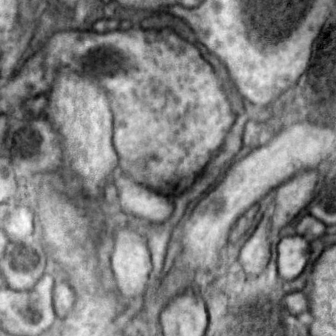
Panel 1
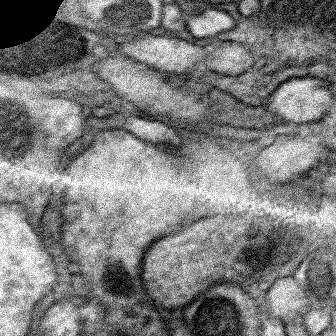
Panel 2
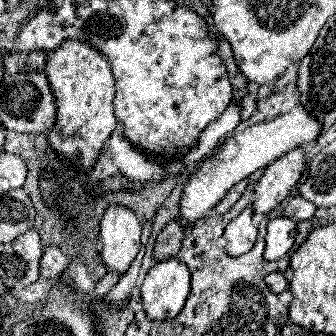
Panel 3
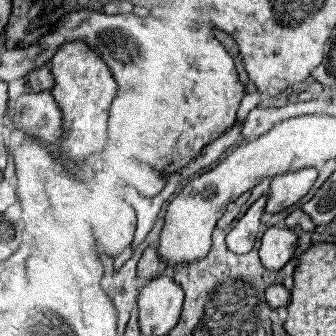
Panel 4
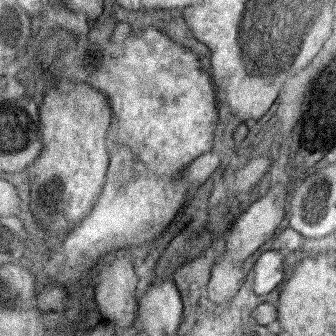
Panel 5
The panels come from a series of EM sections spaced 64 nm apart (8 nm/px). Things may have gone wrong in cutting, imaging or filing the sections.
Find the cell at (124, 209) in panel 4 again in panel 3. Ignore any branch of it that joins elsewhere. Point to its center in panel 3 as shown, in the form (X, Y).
(121, 229)

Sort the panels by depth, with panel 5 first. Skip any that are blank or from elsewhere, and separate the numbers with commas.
5, 2, 3, 1, 4

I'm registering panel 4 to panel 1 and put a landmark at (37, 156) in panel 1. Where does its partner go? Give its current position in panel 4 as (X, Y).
(28, 128)

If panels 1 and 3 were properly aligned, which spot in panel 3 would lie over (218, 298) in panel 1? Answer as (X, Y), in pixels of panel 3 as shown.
(203, 270)

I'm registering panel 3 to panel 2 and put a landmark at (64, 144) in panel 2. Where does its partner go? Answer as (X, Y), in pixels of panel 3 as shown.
(236, 55)

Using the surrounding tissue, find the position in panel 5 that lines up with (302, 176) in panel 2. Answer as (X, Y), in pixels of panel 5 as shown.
(92, 283)

